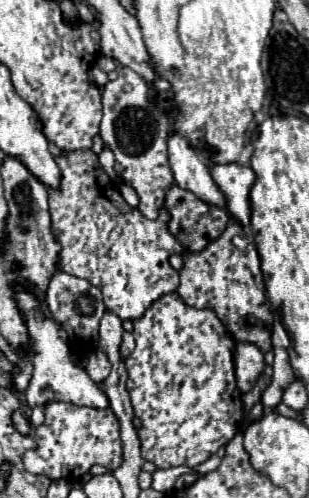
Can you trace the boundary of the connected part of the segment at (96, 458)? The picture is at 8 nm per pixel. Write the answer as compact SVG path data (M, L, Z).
M65 402L45 404L45 422L35 428L37 448L25 452L23 464L31 474L43 474L51 480L79 482L91 466L99 464L107 470L115 470L121 464L121 438L119 422L111 408L87 408Z

